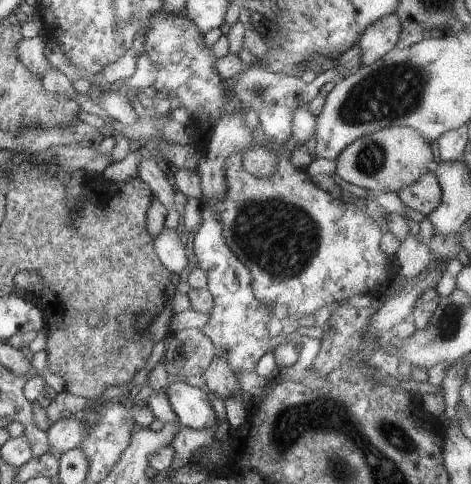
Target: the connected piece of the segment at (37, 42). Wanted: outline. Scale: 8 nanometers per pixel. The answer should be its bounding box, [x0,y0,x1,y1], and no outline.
[16,35,53,80]

